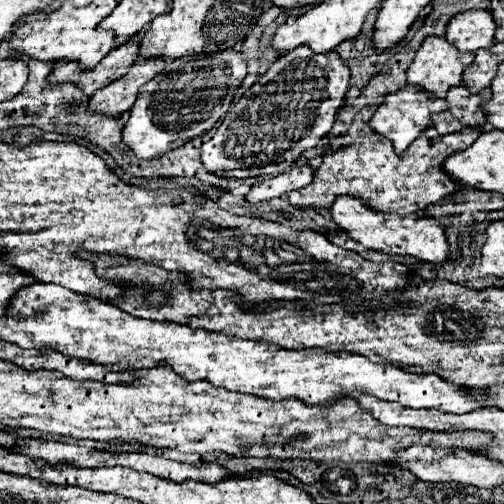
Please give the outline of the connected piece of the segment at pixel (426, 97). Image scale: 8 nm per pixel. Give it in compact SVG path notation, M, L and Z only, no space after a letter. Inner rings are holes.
M408 84L402 90L384 96L384 104L378 106L376 114L370 120L370 128L376 134L388 138L394 144L396 154L402 154L422 134L422 130L426 130L432 124L430 114L442 112L446 108L448 104L442 98L434 98L434 94L426 94L426 90L418 90L418 86Z

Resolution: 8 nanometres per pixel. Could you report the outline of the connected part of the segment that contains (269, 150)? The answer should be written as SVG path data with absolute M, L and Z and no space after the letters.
M300 46L298 50L286 54L286 58L278 58L270 66L270 70L252 88L248 88L244 96L226 112L210 142L202 144L200 160L204 168L222 178L242 180L256 176L276 176L286 172L304 150L314 148L320 142L320 138L324 138L330 132L336 112L344 106L348 80L350 70L336 52L314 54L306 50L306 46Z

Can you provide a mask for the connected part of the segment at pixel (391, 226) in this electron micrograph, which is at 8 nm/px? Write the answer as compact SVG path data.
M342 196L330 208L334 222L348 232L348 236L370 250L384 252L384 254L404 254L414 256L422 262L442 264L448 260L450 246L444 234L444 228L436 218L416 218L416 216L398 216L398 214L378 214L370 210L362 200Z

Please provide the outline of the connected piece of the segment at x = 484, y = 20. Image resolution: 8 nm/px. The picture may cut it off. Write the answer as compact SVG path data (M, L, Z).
M468 10L450 20L446 40L460 52L490 50L496 44L494 32L496 22L488 10Z

